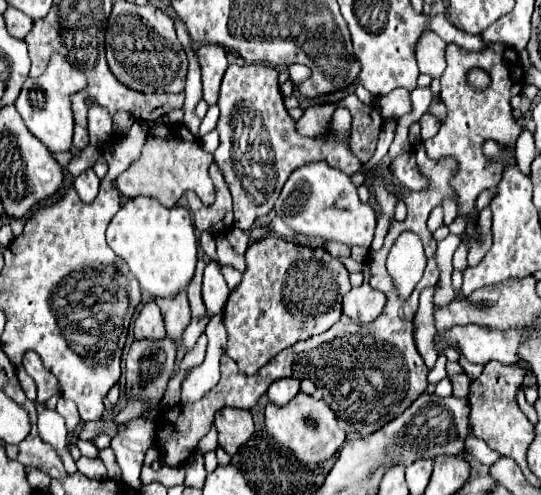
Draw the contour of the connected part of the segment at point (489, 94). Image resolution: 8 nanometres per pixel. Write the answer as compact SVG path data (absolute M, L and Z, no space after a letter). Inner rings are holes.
M497 42L491 44L489 48L481 52L467 52L459 46L447 46L447 68L440 77L441 90L439 98L447 106L447 116L441 122L439 132L425 140L425 152L431 160L441 160L441 158L453 158L457 162L457 172L453 174L453 190L459 198L459 216L467 220L467 228L461 234L461 244L453 254L453 268L455 270L465 270L467 268L467 252L469 252L469 240L477 240L477 214L475 214L475 200L483 190L495 188L501 178L505 164L501 160L489 160L483 154L483 142L485 140L495 140L501 144L501 148L513 150L519 134L525 130L515 118L513 118L513 108L511 108L511 96L521 94L523 86L517 84L517 56L513 56L513 64L507 60L507 50L509 46ZM473 68L481 68L489 74L491 82L485 90L477 90L469 84L467 74Z

